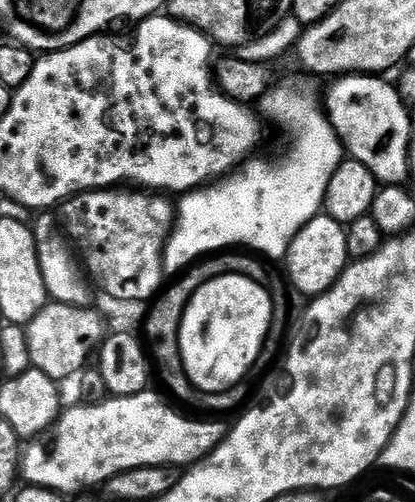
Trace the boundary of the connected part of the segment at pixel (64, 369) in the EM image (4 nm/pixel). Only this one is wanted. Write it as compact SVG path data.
M56 301L46 302L43 310L27 324L29 361L36 370L55 381L69 379L86 366L89 354L96 352L106 338L105 323L89 307L72 307Z

